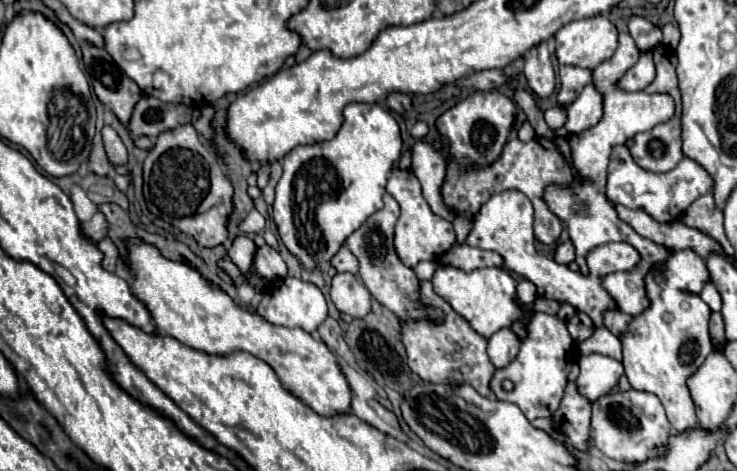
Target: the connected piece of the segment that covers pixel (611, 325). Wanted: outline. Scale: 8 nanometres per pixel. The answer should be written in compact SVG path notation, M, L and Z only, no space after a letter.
M612 309L612 311L606 311L604 315L604 327L614 333L616 337L622 337L626 331L628 331L628 323L630 323L630 315L618 311L618 309Z

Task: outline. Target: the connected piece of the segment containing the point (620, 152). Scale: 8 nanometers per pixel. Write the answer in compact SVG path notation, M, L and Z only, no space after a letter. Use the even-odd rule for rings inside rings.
M626 145L614 147L610 155L608 177L606 177L606 197L612 203L620 203L628 209L642 209L658 223L678 221L684 215L684 211L692 205L692 201L710 193L712 187L714 187L714 181L710 173L690 157L684 157L682 163L678 163L678 167L668 173L650 173L634 163Z

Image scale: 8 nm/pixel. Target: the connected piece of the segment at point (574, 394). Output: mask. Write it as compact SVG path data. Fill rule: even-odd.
M574 381L568 383L558 411L554 413L558 431L562 431L576 449L588 449L590 433L590 401L578 393Z

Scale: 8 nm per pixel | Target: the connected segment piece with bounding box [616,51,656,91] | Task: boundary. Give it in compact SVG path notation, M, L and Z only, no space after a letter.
M644 51L644 53L640 53L638 63L632 69L628 69L626 75L622 79L618 79L616 85L622 91L642 91L654 81L654 75L656 75L656 69L654 69L652 55L650 55L650 51Z

